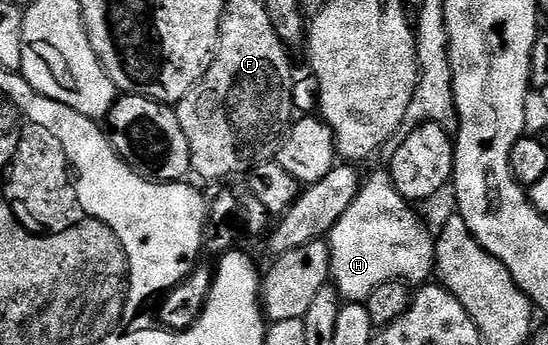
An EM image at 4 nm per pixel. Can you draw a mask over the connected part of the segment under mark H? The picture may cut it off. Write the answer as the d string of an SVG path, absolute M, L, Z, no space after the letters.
M387 171L376 172L372 178L363 183L359 195L356 196L354 202L350 204L350 210L346 210L346 214L342 214L342 218L338 218L338 222L333 226L331 232L328 233L326 239L328 241L328 249L330 250L330 262L332 263L332 274L330 277L331 283L334 285L341 297L348 302L366 302L374 290L383 283L390 283L394 281L405 281L412 286L420 286L425 282L433 279L436 270L436 241L433 233L428 233L426 225L420 221L420 216L415 212L413 205L402 198L402 194L398 194L398 190L394 186L391 175Z

